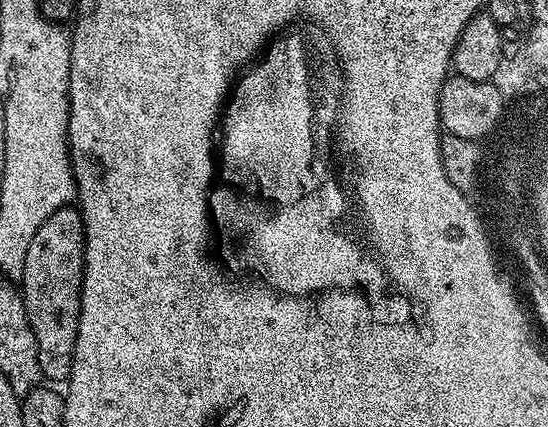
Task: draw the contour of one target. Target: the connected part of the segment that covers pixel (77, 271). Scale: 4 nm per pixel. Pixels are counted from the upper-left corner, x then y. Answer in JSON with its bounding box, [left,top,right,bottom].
[20,207,86,383]

